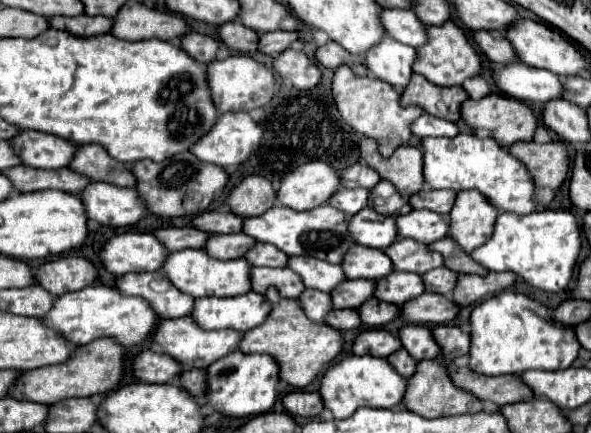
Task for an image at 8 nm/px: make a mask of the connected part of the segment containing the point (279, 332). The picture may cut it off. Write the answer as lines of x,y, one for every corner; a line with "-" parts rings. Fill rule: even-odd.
276,288
266,290
266,300
270,300
270,316
250,332
244,332
238,348
244,354
268,354
276,360
280,368
280,380
288,382
294,388
308,386
322,370
342,352
344,340
342,334
326,324
314,324
306,318
296,300
286,300
278,296

